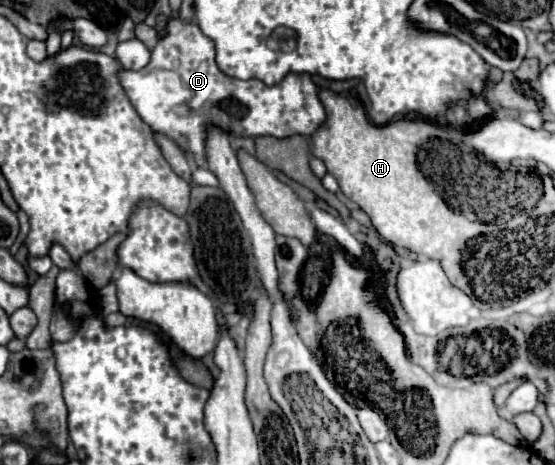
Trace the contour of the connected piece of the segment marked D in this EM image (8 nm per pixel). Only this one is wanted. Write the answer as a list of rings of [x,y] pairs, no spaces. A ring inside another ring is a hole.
[[[168,20],[168,34],[166,38],[158,40],[158,44],[152,50],[150,62],[142,70],[120,70],[118,80],[130,98],[134,110],[140,114],[140,118],[150,124],[154,130],[162,130],[162,134],[170,136],[180,148],[188,150],[194,158],[196,166],[206,164],[204,144],[206,144],[206,124],[214,124],[224,128],[226,132],[232,132],[236,136],[258,136],[258,134],[270,134],[276,138],[288,138],[290,134],[304,134],[310,136],[326,118],[324,106],[318,100],[316,86],[310,78],[310,74],[288,74],[280,84],[266,86],[264,82],[250,78],[250,80],[238,80],[226,76],[214,60],[214,44],[210,38],[206,38],[196,24],[186,24],[184,20]]]

